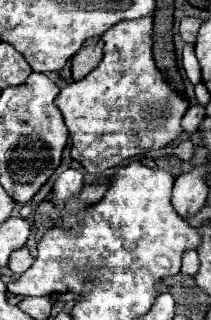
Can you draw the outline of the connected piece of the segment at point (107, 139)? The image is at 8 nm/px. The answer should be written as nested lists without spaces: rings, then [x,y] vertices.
[[[153,16],[117,22],[101,36],[101,40],[105,42],[101,64],[83,80],[65,86],[57,96],[57,108],[63,112],[65,124],[69,128],[71,144],[73,144],[71,156],[91,174],[113,168],[123,160],[139,156],[147,150],[161,150],[173,140],[177,140],[183,132],[181,118],[189,108],[189,102],[183,94],[175,92],[165,82],[163,74],[155,66],[153,52],[151,52],[153,46],[151,34],[153,34]]]

